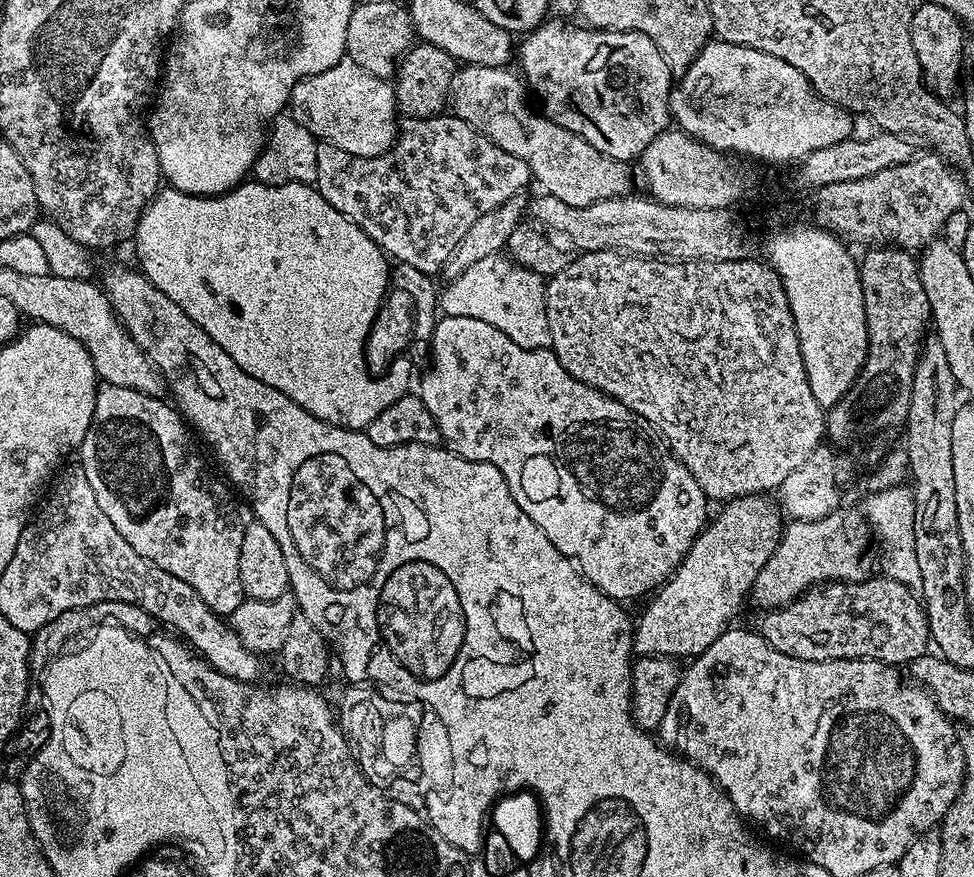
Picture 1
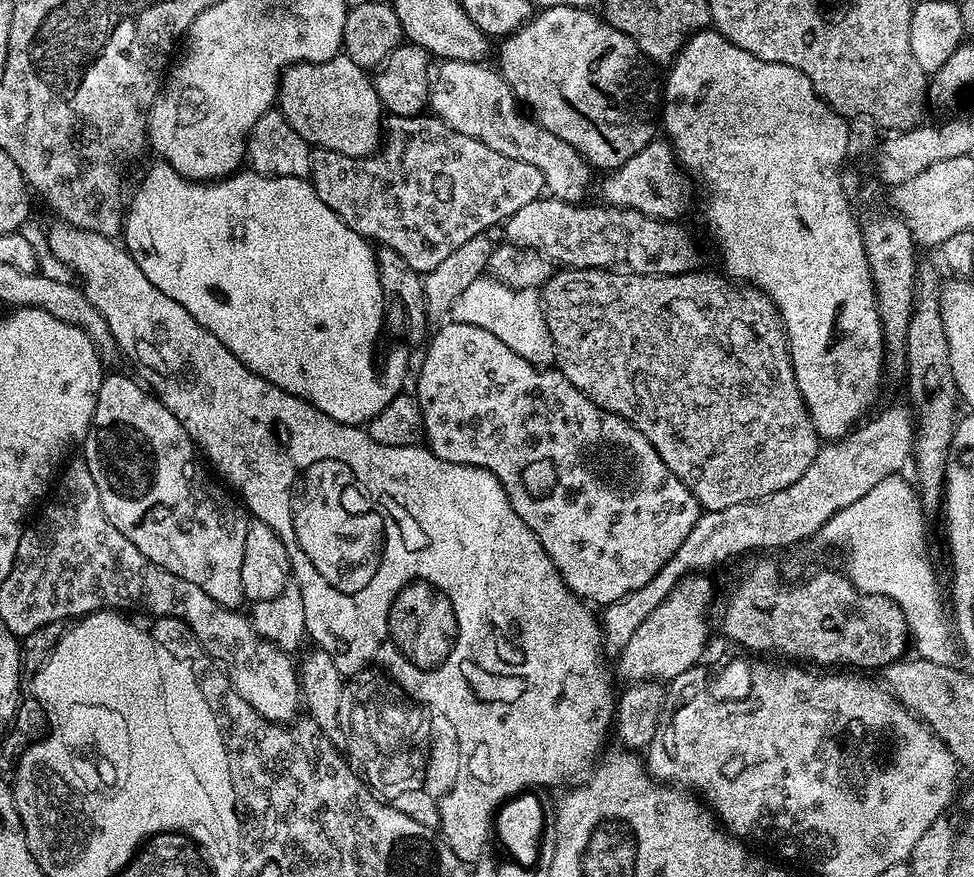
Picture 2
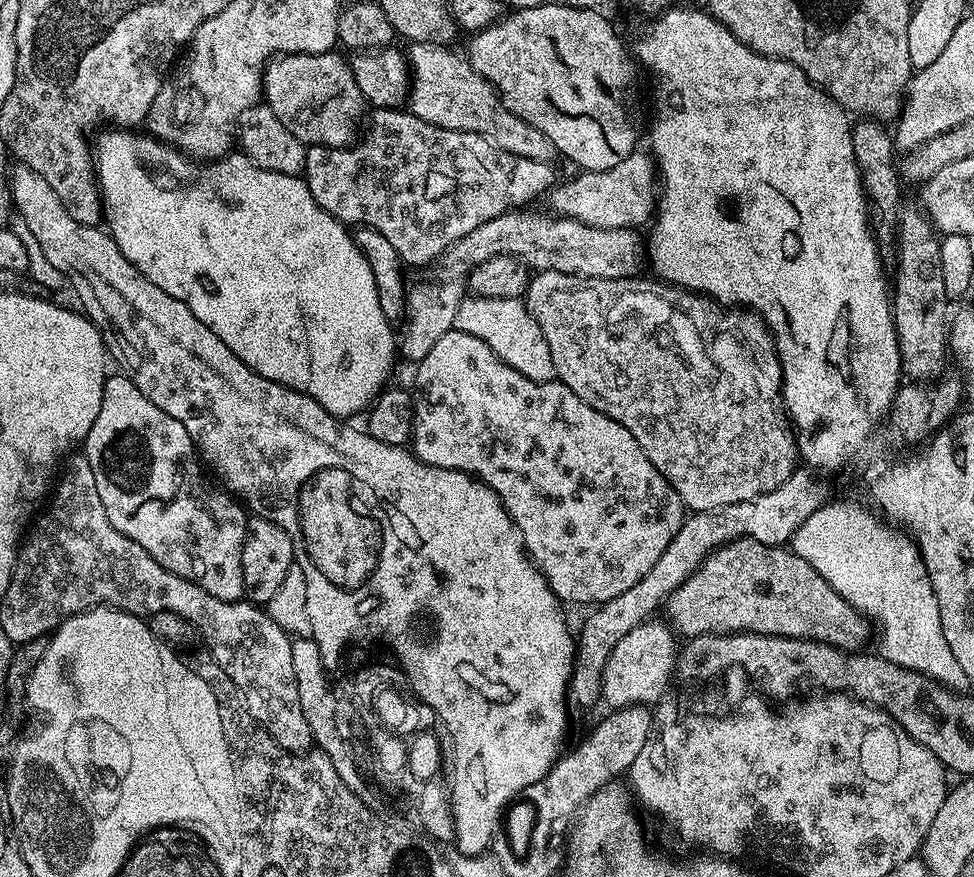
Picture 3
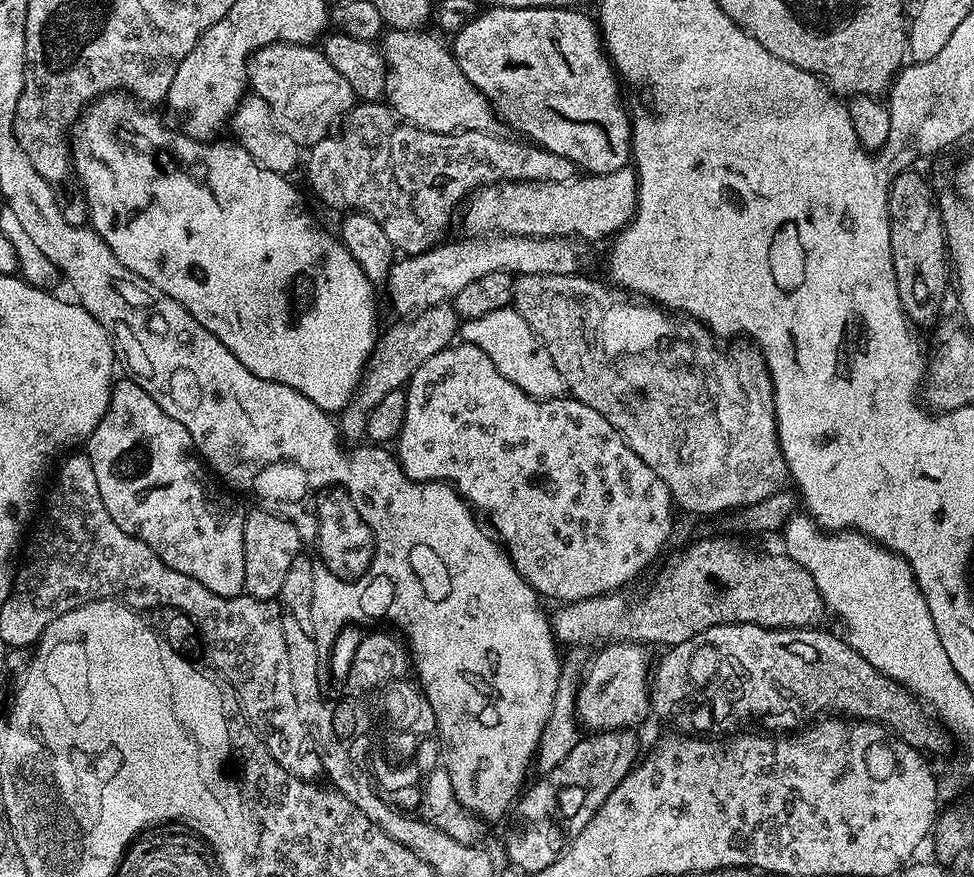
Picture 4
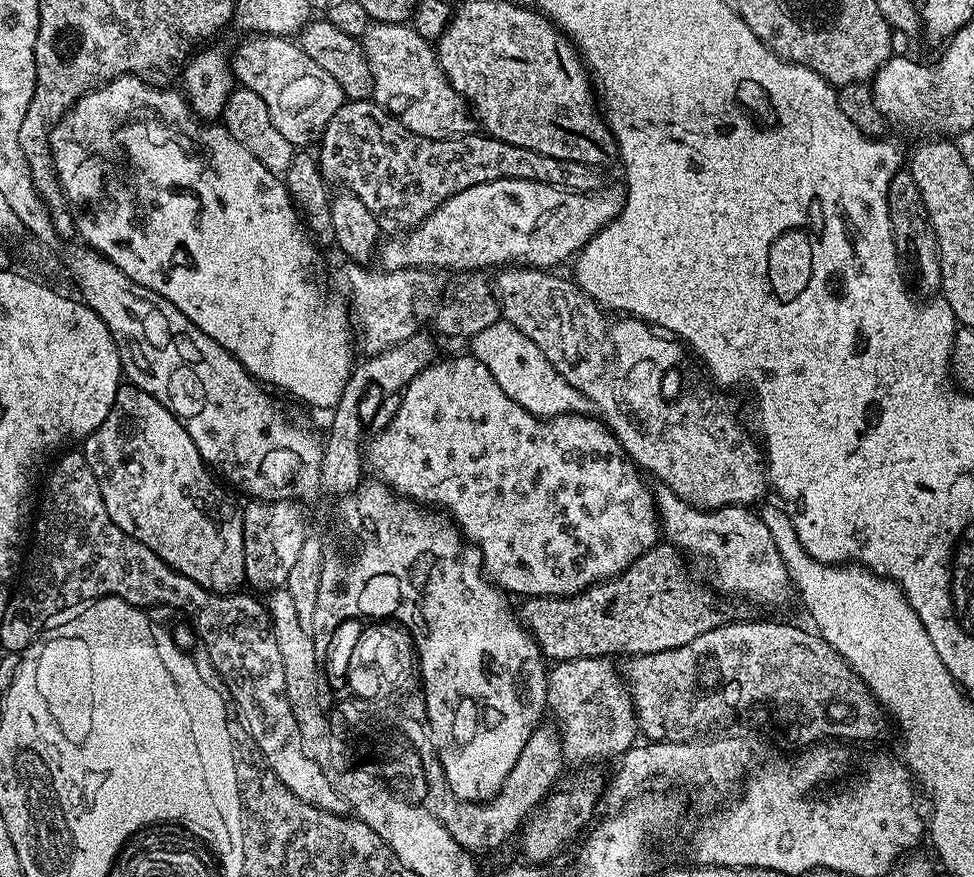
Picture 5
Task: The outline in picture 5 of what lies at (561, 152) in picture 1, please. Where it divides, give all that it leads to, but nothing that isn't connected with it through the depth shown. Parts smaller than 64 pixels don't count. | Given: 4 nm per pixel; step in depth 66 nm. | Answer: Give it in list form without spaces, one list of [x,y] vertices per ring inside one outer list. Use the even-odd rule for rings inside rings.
[[[373,23],[362,37],[362,43],[370,66],[372,96],[376,104],[396,117],[406,130],[435,140],[447,140],[473,131],[470,109],[446,78],[433,41],[416,33],[407,23]]]

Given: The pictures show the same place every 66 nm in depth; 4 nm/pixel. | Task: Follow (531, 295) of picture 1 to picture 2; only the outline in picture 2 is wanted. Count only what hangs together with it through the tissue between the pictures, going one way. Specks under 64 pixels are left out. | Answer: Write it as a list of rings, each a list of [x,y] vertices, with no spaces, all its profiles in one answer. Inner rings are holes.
[[[483,274],[470,282],[470,286],[462,290],[462,294],[458,294],[452,306],[450,320],[490,330],[494,338],[510,346],[514,354],[526,358],[531,364],[548,366],[556,359],[554,338],[550,338],[550,326],[546,326],[542,296],[537,289],[511,288],[490,274]]]

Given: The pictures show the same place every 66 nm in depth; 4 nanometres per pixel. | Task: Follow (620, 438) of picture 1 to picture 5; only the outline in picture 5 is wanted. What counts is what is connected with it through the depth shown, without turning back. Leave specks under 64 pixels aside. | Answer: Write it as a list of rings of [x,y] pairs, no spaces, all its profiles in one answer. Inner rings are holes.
[[[465,354],[465,356],[456,356],[453,360],[442,360],[439,363],[438,362],[439,360],[430,363],[427,368],[421,370],[421,372],[404,387],[403,393],[400,396],[398,414],[394,414],[390,426],[386,426],[380,432],[375,433],[375,435],[367,441],[366,464],[367,467],[369,464],[369,466],[377,472],[373,473],[375,473],[383,483],[387,484],[397,496],[407,498],[420,506],[435,506],[437,509],[447,513],[452,523],[459,528],[460,535],[464,537],[469,545],[474,546],[476,551],[479,552],[483,571],[497,588],[503,590],[505,593],[511,594],[513,597],[520,596],[519,598],[531,598],[533,596],[576,596],[579,592],[587,590],[592,584],[599,584],[602,580],[609,580],[611,576],[619,576],[620,573],[625,572],[634,561],[638,558],[642,558],[642,554],[646,554],[658,543],[662,536],[662,529],[660,526],[660,516],[656,513],[656,502],[653,489],[651,487],[648,489],[647,486],[644,485],[645,477],[642,475],[641,469],[637,468],[636,463],[629,458],[624,447],[618,442],[618,438],[612,433],[603,420],[592,414],[581,414],[578,412],[571,412],[565,416],[553,416],[549,420],[535,416],[534,414],[527,412],[522,406],[518,406],[518,402],[514,402],[514,398],[510,398],[510,394],[506,394],[506,390],[502,390],[502,386],[498,386],[498,382],[494,382],[494,374],[490,374],[490,370],[486,370],[486,366],[482,361],[477,360],[475,356]]]

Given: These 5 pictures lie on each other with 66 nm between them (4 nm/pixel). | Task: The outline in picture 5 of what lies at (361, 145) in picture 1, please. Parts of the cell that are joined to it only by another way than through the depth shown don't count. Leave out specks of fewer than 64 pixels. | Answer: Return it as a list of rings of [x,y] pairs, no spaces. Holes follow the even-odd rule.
[[[252,34],[240,43],[230,56],[230,67],[235,81],[244,88],[248,88],[262,98],[270,113],[271,122],[278,132],[292,144],[294,148],[306,148],[317,143],[323,136],[328,120],[345,103],[346,97],[341,86],[318,62],[311,61],[310,56],[302,51],[300,46],[291,39],[282,36],[262,36]]]

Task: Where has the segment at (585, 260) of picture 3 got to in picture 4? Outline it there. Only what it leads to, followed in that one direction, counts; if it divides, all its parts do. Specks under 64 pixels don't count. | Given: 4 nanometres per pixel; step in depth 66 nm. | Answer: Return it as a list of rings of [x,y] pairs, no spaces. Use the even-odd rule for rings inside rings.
[[[472,234],[464,239],[468,240],[456,240],[453,244],[441,242],[426,252],[408,254],[395,261],[389,271],[386,291],[392,299],[393,310],[400,315],[397,317],[408,318],[427,308],[455,301],[465,286],[491,272],[575,276],[583,269],[580,267],[584,264],[585,245],[576,238]]]

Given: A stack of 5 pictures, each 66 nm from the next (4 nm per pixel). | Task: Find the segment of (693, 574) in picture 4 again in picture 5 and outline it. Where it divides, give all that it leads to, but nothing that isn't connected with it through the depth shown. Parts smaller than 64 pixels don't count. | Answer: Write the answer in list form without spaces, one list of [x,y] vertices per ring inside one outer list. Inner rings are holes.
[[[658,542],[619,576],[592,584],[576,596],[525,599],[518,608],[519,619],[540,647],[541,656],[552,662],[581,656],[631,658],[686,646],[698,634],[719,628],[726,616],[712,601],[713,593],[688,577],[683,559],[672,544]]]

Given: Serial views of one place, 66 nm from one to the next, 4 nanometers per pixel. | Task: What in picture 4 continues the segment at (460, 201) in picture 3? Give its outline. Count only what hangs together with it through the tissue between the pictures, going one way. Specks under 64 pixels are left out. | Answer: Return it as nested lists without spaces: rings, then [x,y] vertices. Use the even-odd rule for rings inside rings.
[[[356,102],[344,116],[339,130],[337,136],[329,134],[307,149],[308,182],[313,192],[328,208],[344,208],[374,218],[394,248],[404,254],[426,252],[441,243],[452,220],[452,211],[456,207],[459,209],[478,188],[505,182],[566,184],[578,176],[576,165],[562,158],[562,154],[554,154],[539,144],[518,138],[503,140],[503,135],[491,136],[485,132],[434,134],[406,123],[384,102]]]

